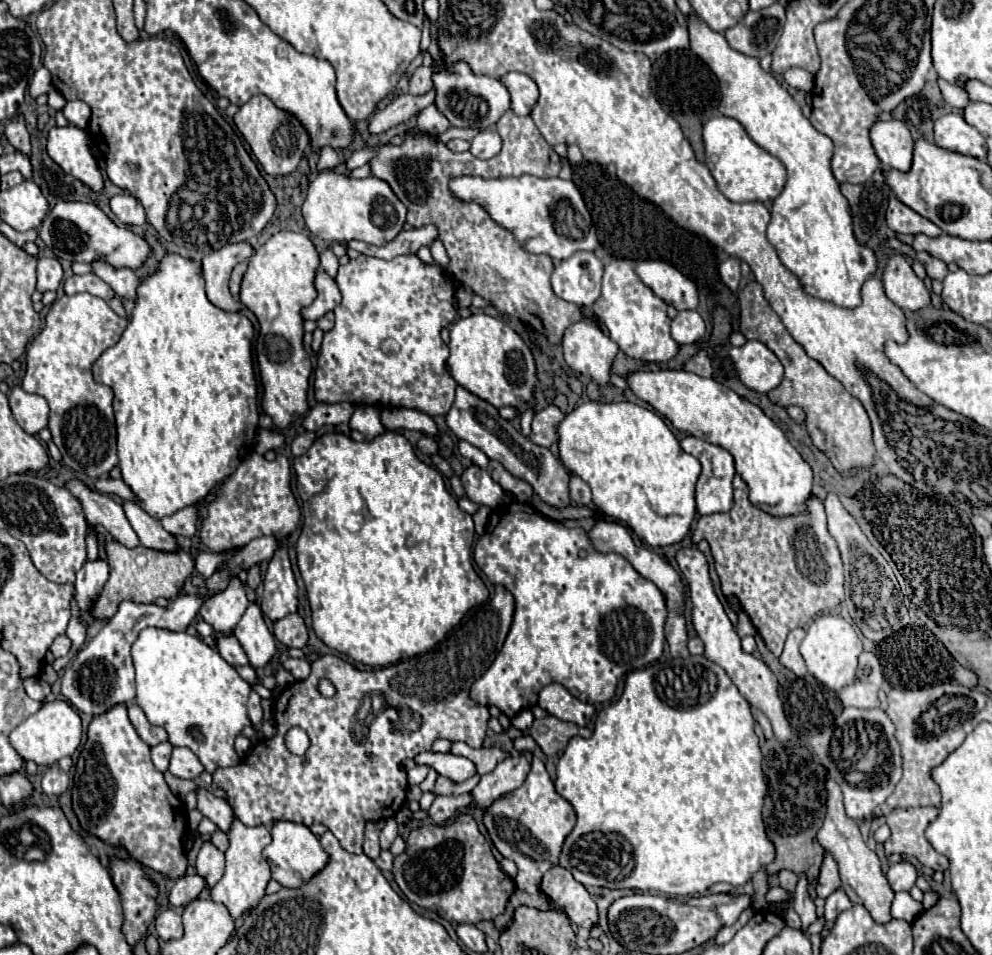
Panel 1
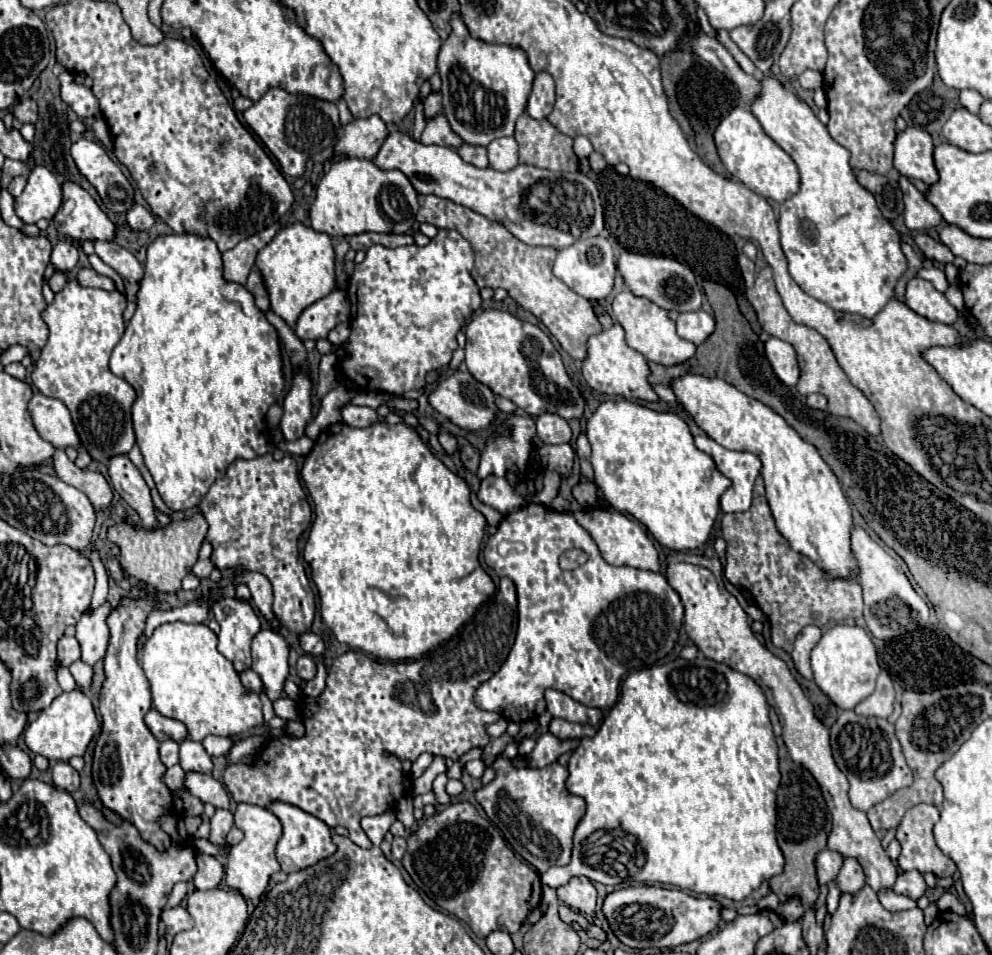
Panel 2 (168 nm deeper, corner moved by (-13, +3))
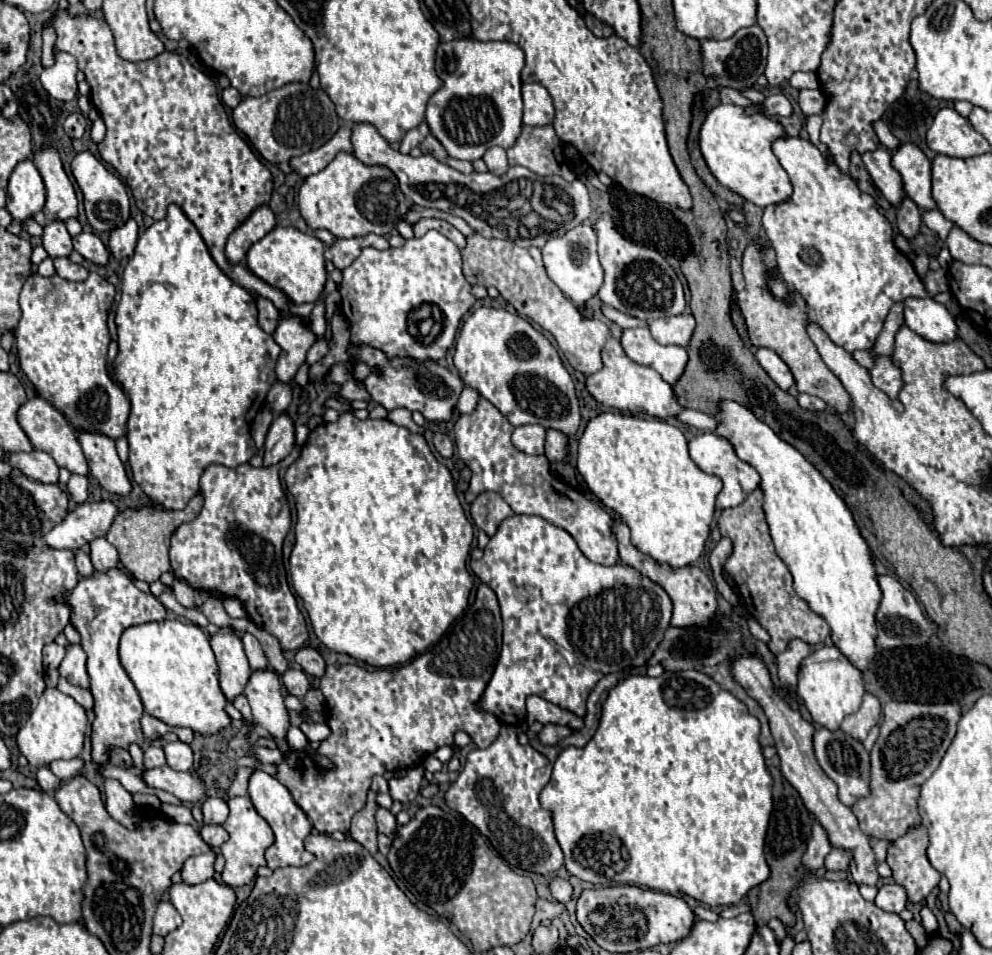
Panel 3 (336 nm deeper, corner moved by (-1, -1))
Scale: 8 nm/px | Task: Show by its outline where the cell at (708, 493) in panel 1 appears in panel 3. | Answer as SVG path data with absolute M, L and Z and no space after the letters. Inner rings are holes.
M704 432L704 434L696 436L696 438L692 438L692 440L688 442L688 450L690 450L690 458L696 462L696 466L698 466L700 470L704 470L706 474L718 476L718 478L724 482L724 488L722 488L722 492L718 494L718 500L716 500L716 510L734 508L734 506L742 504L742 500L744 500L752 490L758 488L758 484L760 484L758 472L756 472L750 464L742 462L742 460L736 456L736 452L734 452L734 448L730 446L728 440L718 438L714 432Z

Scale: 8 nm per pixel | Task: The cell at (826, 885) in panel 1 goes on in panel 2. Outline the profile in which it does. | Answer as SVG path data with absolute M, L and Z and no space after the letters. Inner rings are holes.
M822 850L820 854L816 854L816 876L818 876L818 884L820 884L820 894L813 905L815 910L825 904L826 892L828 892L828 882L836 880L838 872L840 872L840 866L842 866L844 858L834 852L834 850Z

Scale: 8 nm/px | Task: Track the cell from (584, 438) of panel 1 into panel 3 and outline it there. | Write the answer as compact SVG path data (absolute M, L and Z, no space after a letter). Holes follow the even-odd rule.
M602 412L588 420L578 442L578 472L592 494L630 526L632 542L644 554L672 568L700 558L722 482L692 462L686 438L676 426L656 418Z

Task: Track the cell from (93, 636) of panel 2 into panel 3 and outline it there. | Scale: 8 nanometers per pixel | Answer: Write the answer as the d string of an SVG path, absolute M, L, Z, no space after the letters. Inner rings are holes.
M63 632L57 637L55 642L66 648L66 658L62 660L58 672L72 684L88 688L88 672L86 672L86 654L80 644L70 644Z

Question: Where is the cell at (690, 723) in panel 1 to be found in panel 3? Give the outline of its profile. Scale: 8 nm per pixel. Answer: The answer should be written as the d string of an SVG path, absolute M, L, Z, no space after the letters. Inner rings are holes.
M698 670L664 672L658 678L630 674L628 678L618 682L610 690L602 706L602 720L592 740L584 748L564 748L560 752L558 760L554 762L552 780L540 794L540 804L554 814L554 830L556 830L558 844L564 852L564 866L568 874L602 886L632 884L640 888L668 892L674 896L686 894L708 904L710 908L738 904L754 886L762 884L770 876L764 847L766 828L772 812L772 778L764 764L758 736L760 736L760 722L748 712L746 704L734 698L728 690L722 690L712 678L708 678Z

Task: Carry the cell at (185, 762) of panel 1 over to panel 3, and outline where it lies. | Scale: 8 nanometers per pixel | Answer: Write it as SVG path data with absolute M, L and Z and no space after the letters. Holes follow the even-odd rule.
M170 742L164 744L168 766L174 770L190 770L192 768L192 748L184 742Z

